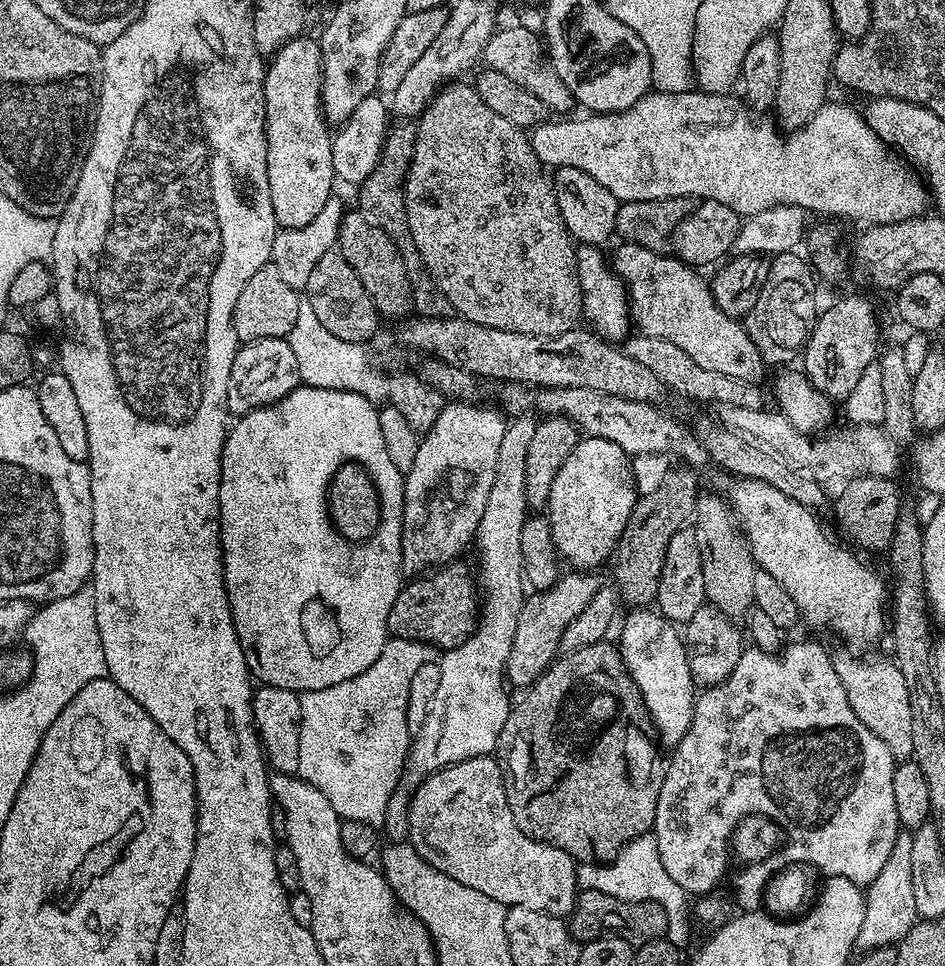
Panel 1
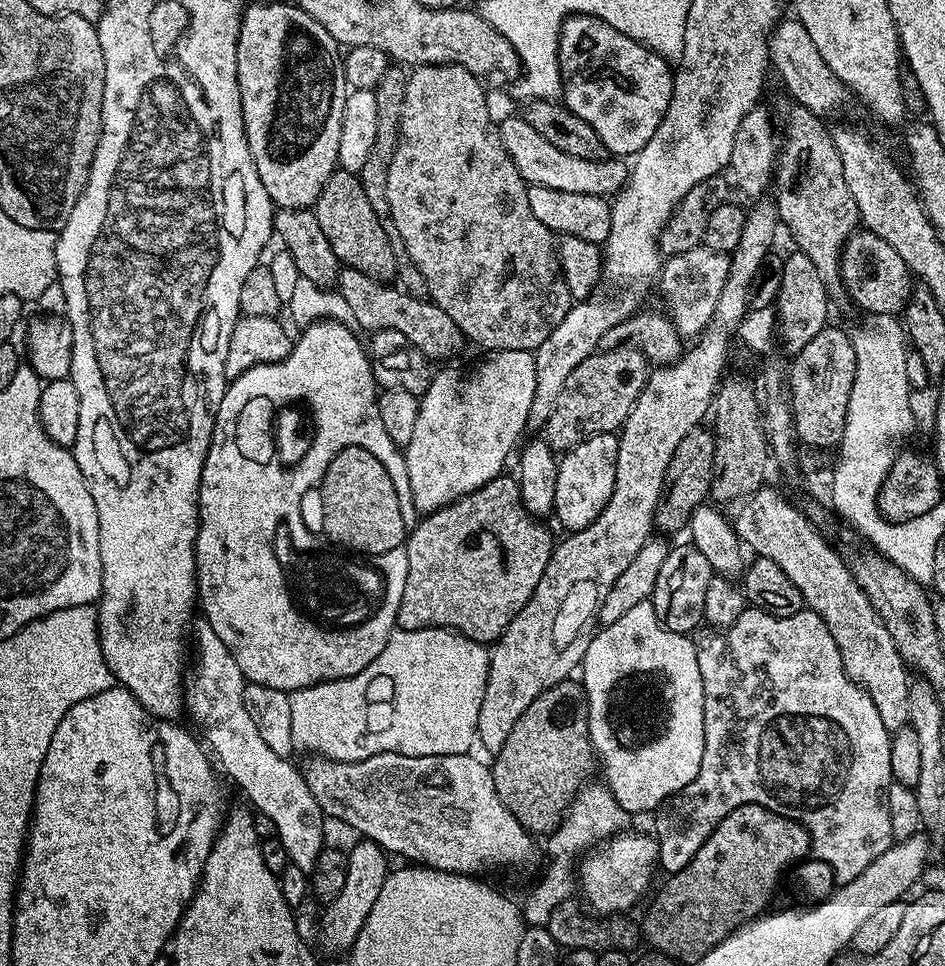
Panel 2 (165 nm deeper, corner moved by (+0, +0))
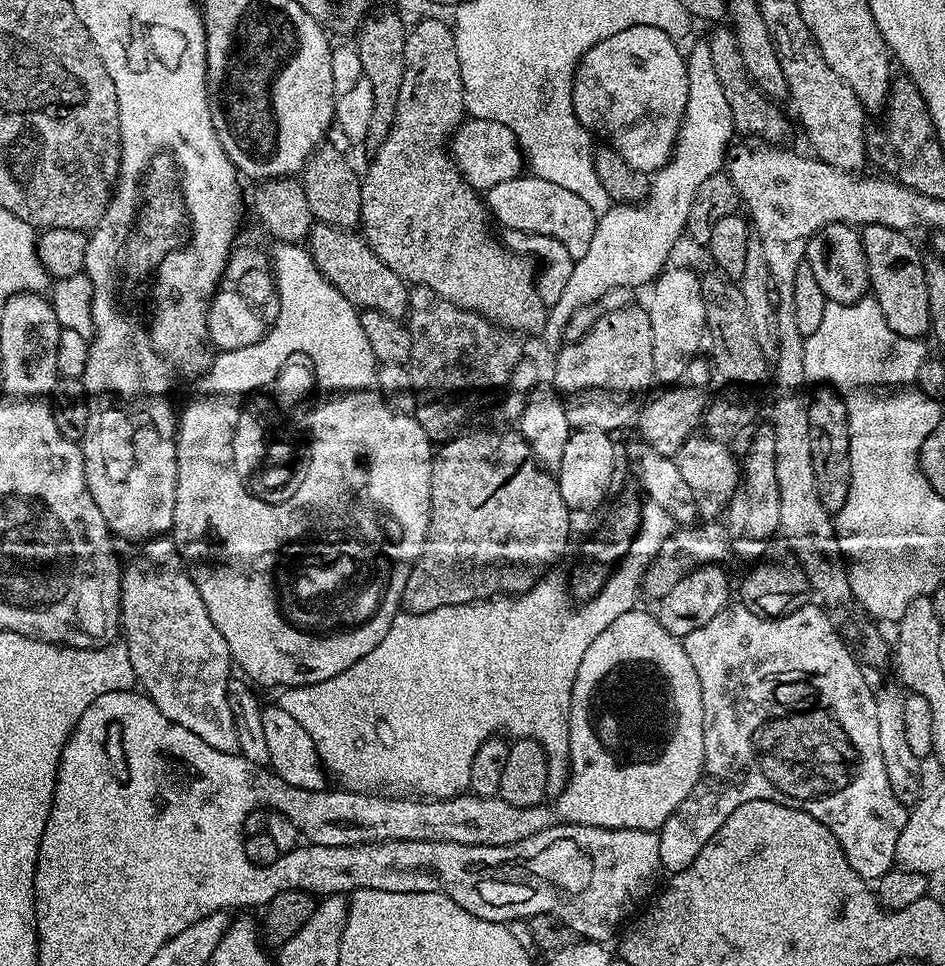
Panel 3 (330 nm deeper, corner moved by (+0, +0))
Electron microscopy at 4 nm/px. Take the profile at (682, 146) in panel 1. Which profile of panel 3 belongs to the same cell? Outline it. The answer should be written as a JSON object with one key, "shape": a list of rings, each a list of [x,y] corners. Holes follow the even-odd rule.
{"shape":[[[465,119],[450,137],[450,155],[465,182],[477,190],[510,182],[510,178],[518,178],[526,168],[524,153],[510,128],[493,120]]]}

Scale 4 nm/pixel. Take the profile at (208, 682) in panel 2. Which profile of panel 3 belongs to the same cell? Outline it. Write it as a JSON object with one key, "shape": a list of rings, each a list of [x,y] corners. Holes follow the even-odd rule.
{"shape":[[[153,538],[143,541],[139,548],[140,553],[129,564],[123,565],[120,574],[122,642],[126,650],[130,650],[130,666],[134,666],[136,683],[144,695],[151,698],[154,706],[170,718],[170,722],[186,726],[186,730],[198,734],[198,738],[214,746],[214,750],[235,752],[238,749],[238,730],[228,701],[228,681],[233,675],[234,665],[226,638],[222,638],[218,626],[210,622],[206,602],[202,602],[198,586],[194,586],[188,577],[175,542],[170,538]]]}

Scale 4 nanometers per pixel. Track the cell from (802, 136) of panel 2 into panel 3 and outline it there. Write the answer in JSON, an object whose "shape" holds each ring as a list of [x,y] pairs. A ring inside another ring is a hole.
{"shape":[[[716,26],[712,33],[706,37],[710,50],[710,59],[714,61],[714,74],[718,74],[718,82],[726,90],[726,102],[730,102],[732,126],[737,133],[753,132],[753,137],[761,141],[779,145],[788,136],[788,120],[784,112],[775,104],[776,100],[767,96],[762,89],[752,82],[746,70],[746,62],[742,62],[742,54],[738,50],[736,33],[728,26]]]}

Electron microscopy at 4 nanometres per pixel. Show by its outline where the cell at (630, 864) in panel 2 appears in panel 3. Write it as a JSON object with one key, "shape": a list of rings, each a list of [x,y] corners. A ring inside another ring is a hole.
{"shape":[[[557,823],[510,846],[466,846],[462,843],[414,839],[358,846],[322,846],[308,842],[297,845],[287,854],[296,856],[296,851],[308,852],[308,856],[300,856],[300,860],[308,860],[308,864],[300,864],[300,872],[292,868],[292,890],[323,897],[346,896],[358,889],[442,893],[483,921],[509,924],[514,920],[548,913],[570,926],[577,937],[590,942],[606,942],[637,911],[636,906],[649,894],[657,874],[660,874],[659,841],[656,832]]]}

